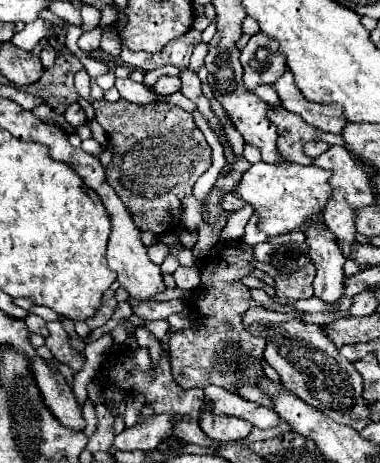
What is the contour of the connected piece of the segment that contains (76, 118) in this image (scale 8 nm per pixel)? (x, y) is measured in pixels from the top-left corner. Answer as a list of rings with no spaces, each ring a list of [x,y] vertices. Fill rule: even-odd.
[[[72,104],[72,106],[68,106],[68,108],[64,110],[64,118],[66,118],[66,122],[72,124],[72,126],[80,126],[80,124],[86,122],[86,116],[84,116],[80,104]]]

